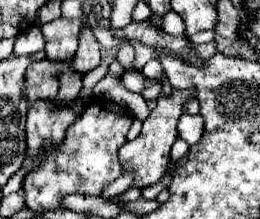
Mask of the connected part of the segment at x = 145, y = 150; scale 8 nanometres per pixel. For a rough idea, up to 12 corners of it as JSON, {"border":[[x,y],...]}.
{"border":[[189,90],[159,98],[141,134],[119,148],[131,188],[165,176]]}

